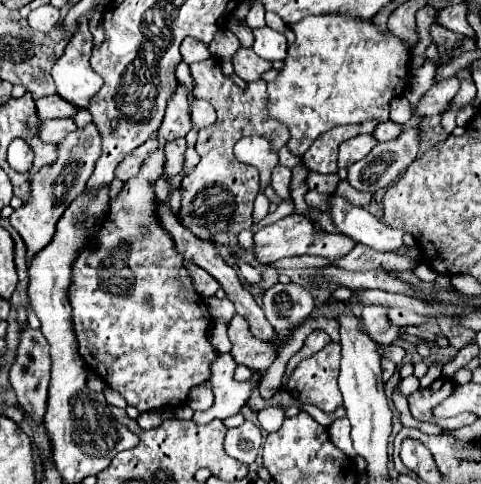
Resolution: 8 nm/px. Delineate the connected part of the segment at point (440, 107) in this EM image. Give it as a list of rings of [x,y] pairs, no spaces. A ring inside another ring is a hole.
[[[450,77],[450,79],[444,79],[440,83],[432,85],[430,91],[426,91],[424,97],[418,101],[418,105],[412,107],[414,117],[428,117],[428,115],[444,113],[444,109],[450,105],[450,101],[458,93],[458,89],[460,89],[458,77]]]

